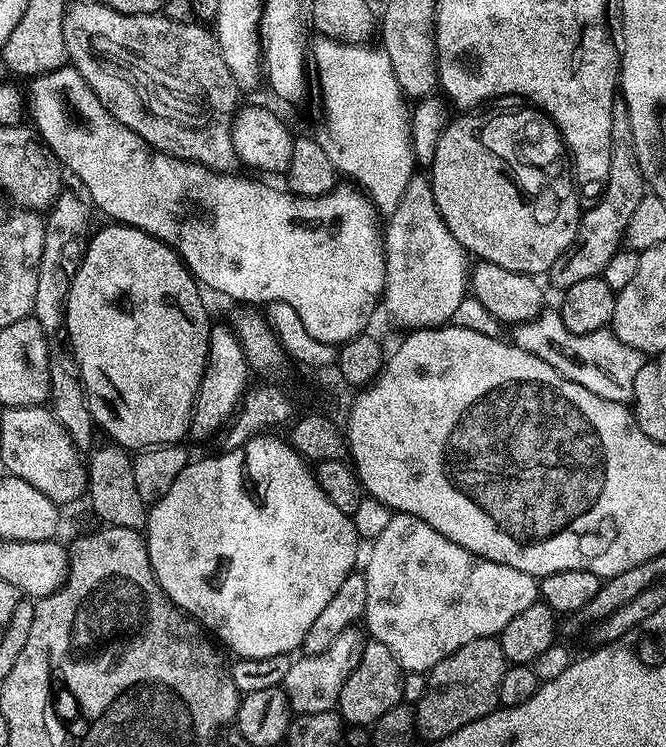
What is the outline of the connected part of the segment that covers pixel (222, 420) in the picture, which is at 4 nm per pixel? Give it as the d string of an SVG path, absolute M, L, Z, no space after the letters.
M219 322L213 323L208 343L206 370L202 374L202 382L198 386L196 395L196 405L192 411L190 432L193 437L195 435L212 436L216 431L219 433L233 419L250 384L248 372L250 373L250 365L240 345L240 338L236 335L235 327L228 325L227 328Z

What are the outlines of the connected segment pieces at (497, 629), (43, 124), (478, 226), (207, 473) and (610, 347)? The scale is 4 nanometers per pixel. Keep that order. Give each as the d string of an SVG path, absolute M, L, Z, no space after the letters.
M405 512L393 515L390 526L386 526L386 530L382 530L382 534L378 534L378 538L371 541L370 548L372 548L372 553L368 556L368 565L363 565L362 568L366 578L366 610L364 611L363 623L368 624L366 632L371 639L382 642L382 646L390 646L394 658L398 658L404 672L427 674L434 666L438 666L438 662L442 662L442 658L446 658L450 654L454 654L454 650L466 646L466 642L474 642L474 638L486 638L487 636L499 637L506 622L512 621L516 615L522 614L522 610L526 610L538 600L537 577L526 574L522 570L514 570L514 566L506 566L502 562L482 558L478 554L458 546L458 542L450 542L450 538L438 534L438 530L434 530L426 522L422 522L422 518L414 518Z
M71 66L62 67L57 72L47 72L44 76L33 76L29 84L32 85L26 88L26 112L30 117L31 127L61 165L80 180L80 187L90 194L92 204L100 207L108 215L109 221L128 224L131 228L140 228L151 236L159 238L162 243L176 249L189 272L205 289L213 288L214 291L221 292L222 295L229 296L232 300L241 300L244 304L267 306L277 303L294 306L294 310L298 310L298 318L302 318L302 326L306 326L308 333L312 337L318 338L318 342L339 346L344 341L361 335L367 329L364 327L371 322L376 308L378 312L378 305L384 295L384 237L382 224L376 221L378 209L363 192L352 186L344 186L348 188L337 186L324 196L296 196L288 190L279 192L276 188L267 188L266 185L258 184L254 180L242 180L238 174L213 172L212 169L201 164L194 164L190 160L179 160L176 156L167 156L164 152L157 152L138 134L134 134L134 130L130 130L125 124L113 118L98 98L98 94L94 94L94 90L90 90L90 86L82 78L82 74Z
M460 114L460 117L449 119L444 128L442 138L438 138L438 151L434 153L434 162L430 169L430 183L434 202L454 238L477 261L502 266L506 270L521 272L527 276L539 277L540 272L551 273L554 262L576 240L580 229L582 215L581 197L578 192L544 192L538 194L530 190L518 170L510 164L508 158L494 152L486 140L486 128L490 126L487 118L474 120L470 114Z
M261 434L253 440L247 440L241 448L224 450L221 453L221 456L208 456L205 460L193 459L189 462L182 474L178 474L174 486L170 486L166 498L149 507L146 543L150 566L168 599L187 616L192 617L201 628L211 633L225 649L228 647L233 652L233 657L245 660L295 653L295 648L299 649L304 643L306 630L314 626L318 614L322 614L322 609L330 603L330 598L334 598L334 594L342 587L342 582L346 582L346 578L357 567L356 555L360 552L362 541L356 535L352 517L342 514L342 510L338 510L338 506L334 506L334 502L330 502L330 498L322 494L309 461L298 455L285 439L280 437L279 440L276 434Z
M546 310L527 324L515 325L511 332L511 339L519 348L534 354L538 358L542 358L542 362L554 366L554 370L558 370L568 380L578 382L578 386L586 386L586 390L591 390L594 394L619 404L632 400L634 378L638 378L638 370L642 370L642 366L646 362L646 356L645 353L634 350L634 346L626 346L626 342L618 339L608 328L603 328L594 334L586 336L570 334L570 330L566 330L566 326L562 322L559 311L552 310L551 312L551 310Z

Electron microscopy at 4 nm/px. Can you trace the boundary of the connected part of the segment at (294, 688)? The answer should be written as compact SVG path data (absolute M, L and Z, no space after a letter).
M359 627L347 628L322 650L322 654L314 654L310 658L293 659L290 671L286 673L283 690L288 704L296 714L322 714L331 712L339 705L342 686L346 686L346 678L350 678L354 666L358 666L362 658L362 650L366 643L366 636Z

